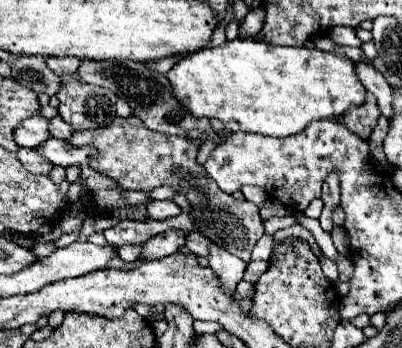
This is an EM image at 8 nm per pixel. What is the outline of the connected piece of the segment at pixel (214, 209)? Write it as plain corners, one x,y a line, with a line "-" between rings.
135,115
125,119
115,117
109,127
101,127
95,131
75,131
73,137
69,137
69,143
75,147
95,147
97,155
89,161
89,167
101,175
109,175
123,189
151,191
159,185
173,187
177,193
185,195
191,201
191,213
195,215
195,223
205,237
237,255
241,261
251,261
251,251
265,233
259,207
251,201
237,201
229,193
217,189
215,181
209,179
205,169
195,161
199,151
197,143
191,143
185,137
155,133
147,129

